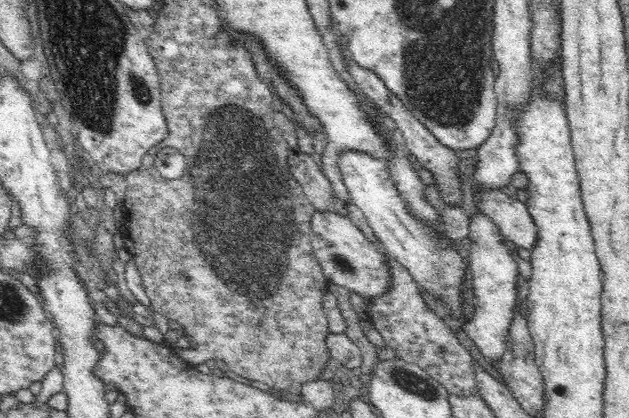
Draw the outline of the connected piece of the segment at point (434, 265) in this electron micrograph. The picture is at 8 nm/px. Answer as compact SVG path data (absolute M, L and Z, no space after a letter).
M343 151L338 157L338 167L351 201L365 214L378 237L378 244L389 257L395 257L409 270L419 288L429 295L439 296L453 316L463 318L460 314L460 293L466 265L451 241L438 237L439 233L434 233L429 224L423 225L421 219L414 217L406 208L406 202L388 172L386 161L367 152Z

